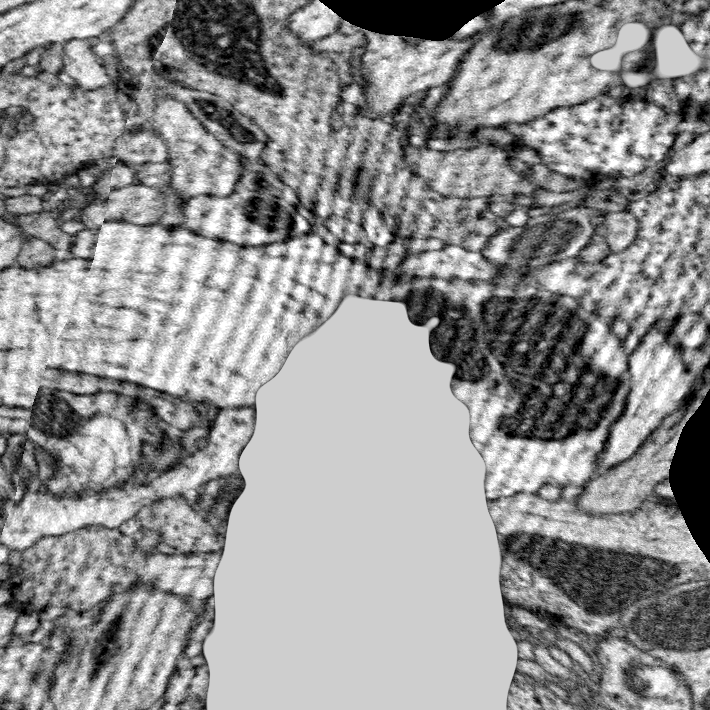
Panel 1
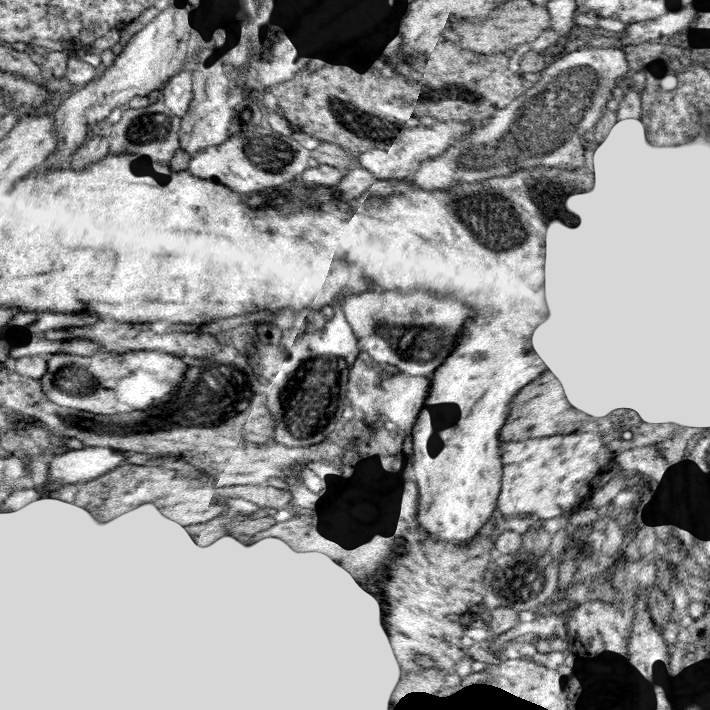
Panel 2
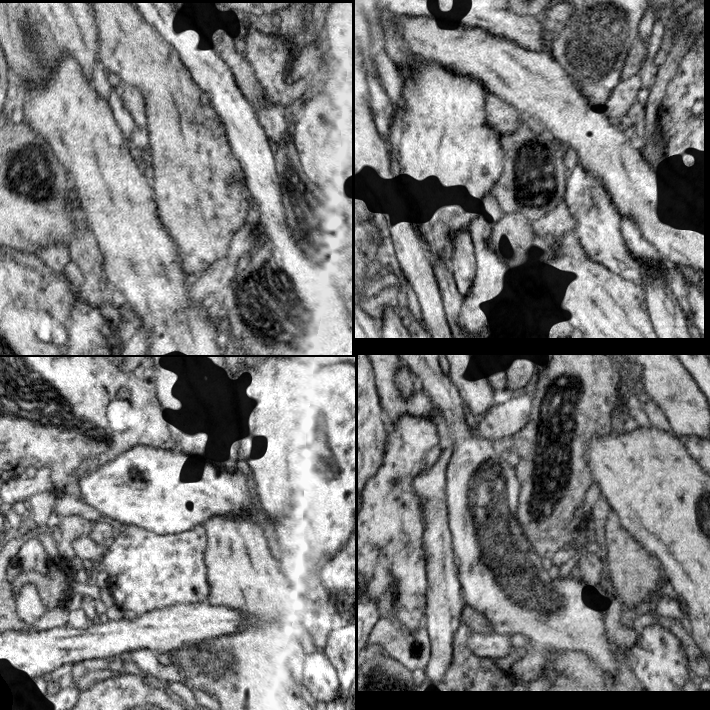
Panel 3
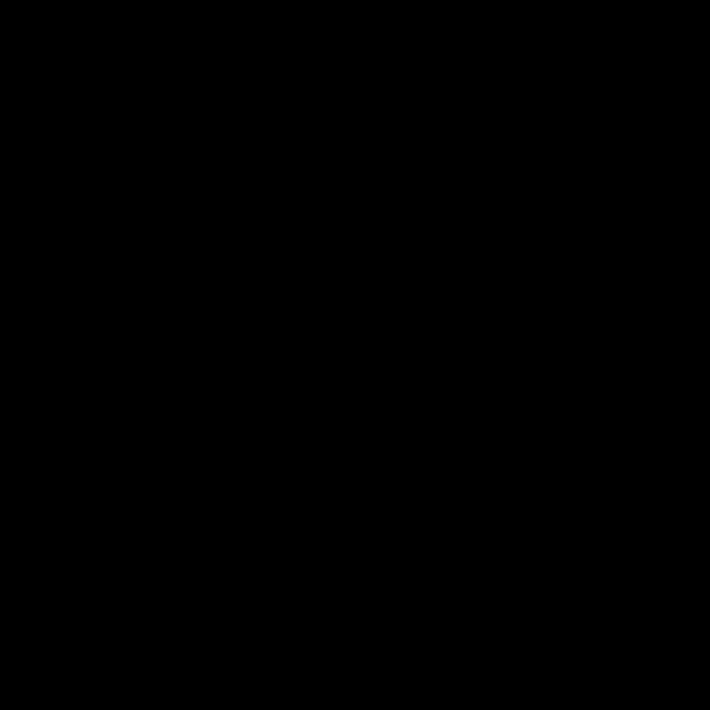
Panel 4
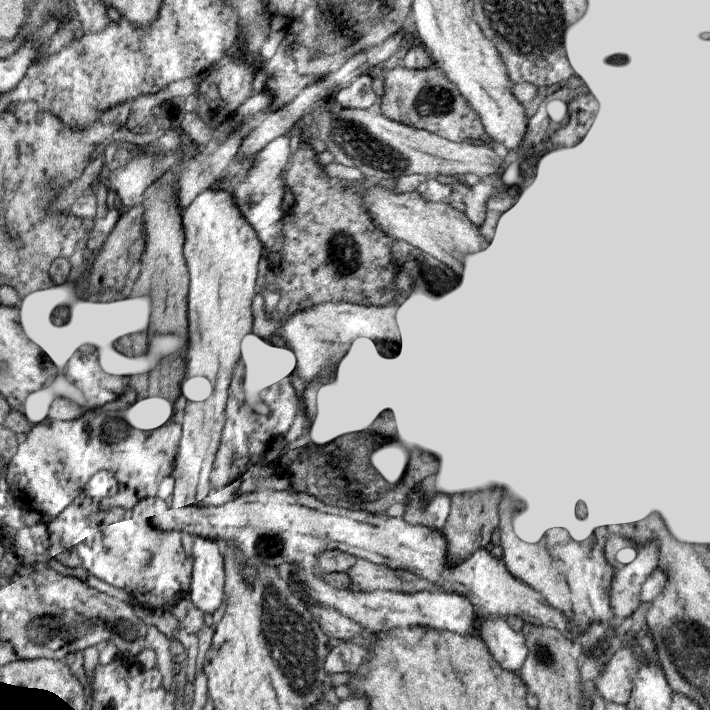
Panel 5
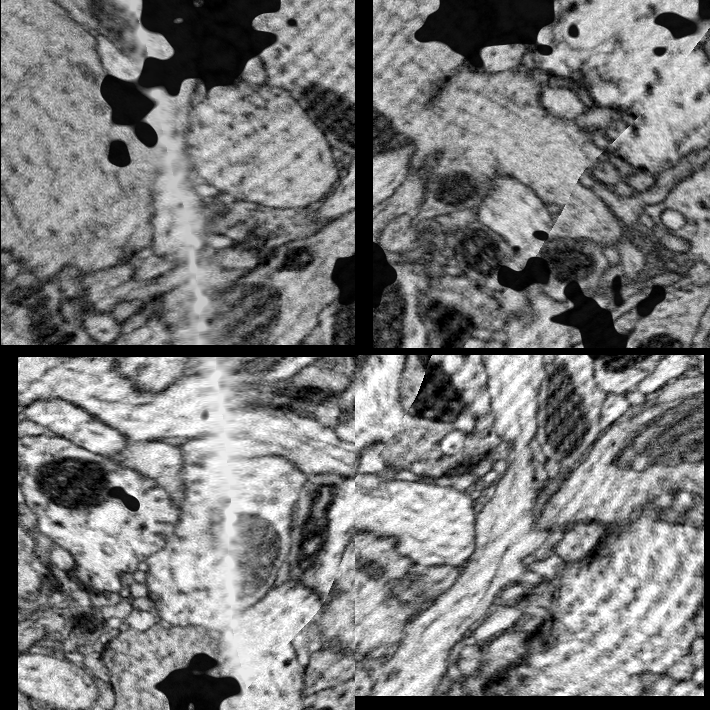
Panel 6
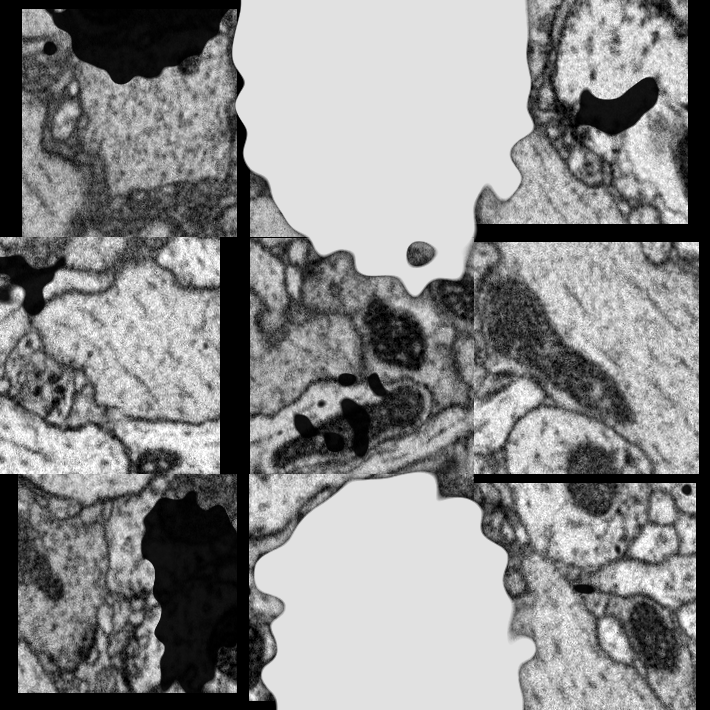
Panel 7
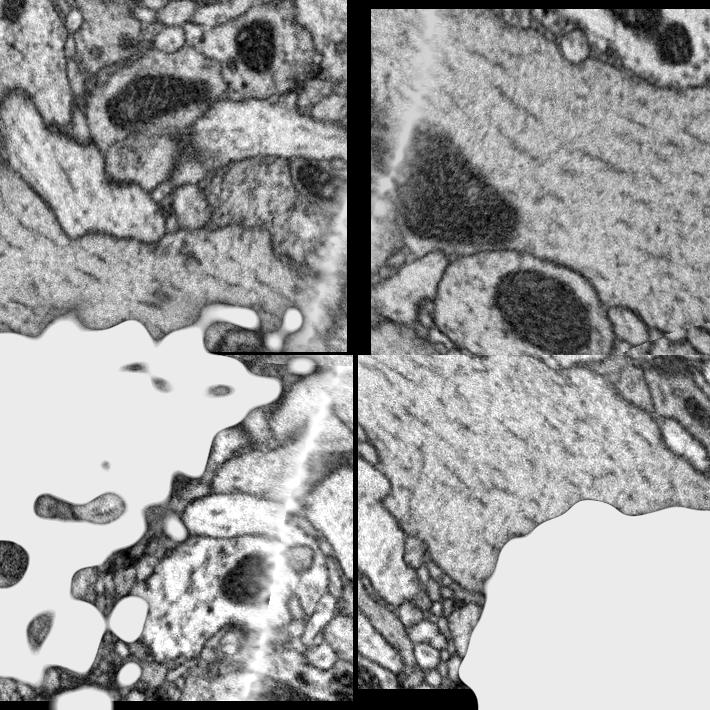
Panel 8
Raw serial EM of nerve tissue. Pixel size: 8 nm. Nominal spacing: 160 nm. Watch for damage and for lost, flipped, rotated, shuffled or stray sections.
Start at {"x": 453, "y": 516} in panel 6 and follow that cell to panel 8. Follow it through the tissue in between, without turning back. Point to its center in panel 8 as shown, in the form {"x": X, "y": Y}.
{"x": 75, "y": 188}

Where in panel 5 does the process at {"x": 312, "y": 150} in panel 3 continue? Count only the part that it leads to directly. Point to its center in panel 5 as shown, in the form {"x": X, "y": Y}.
{"x": 357, "y": 96}

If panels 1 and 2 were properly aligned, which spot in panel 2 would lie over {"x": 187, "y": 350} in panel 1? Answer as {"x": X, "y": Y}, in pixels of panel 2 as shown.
{"x": 226, "y": 278}

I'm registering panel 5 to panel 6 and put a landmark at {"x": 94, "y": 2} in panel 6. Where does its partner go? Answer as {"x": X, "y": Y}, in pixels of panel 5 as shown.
{"x": 559, "y": 703}

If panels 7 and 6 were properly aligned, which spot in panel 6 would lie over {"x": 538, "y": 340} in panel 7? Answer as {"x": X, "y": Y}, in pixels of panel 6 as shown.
{"x": 432, "y": 175}

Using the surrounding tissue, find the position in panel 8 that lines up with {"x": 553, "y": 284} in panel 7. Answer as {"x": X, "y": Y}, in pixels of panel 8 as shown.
{"x": 485, "y": 137}

